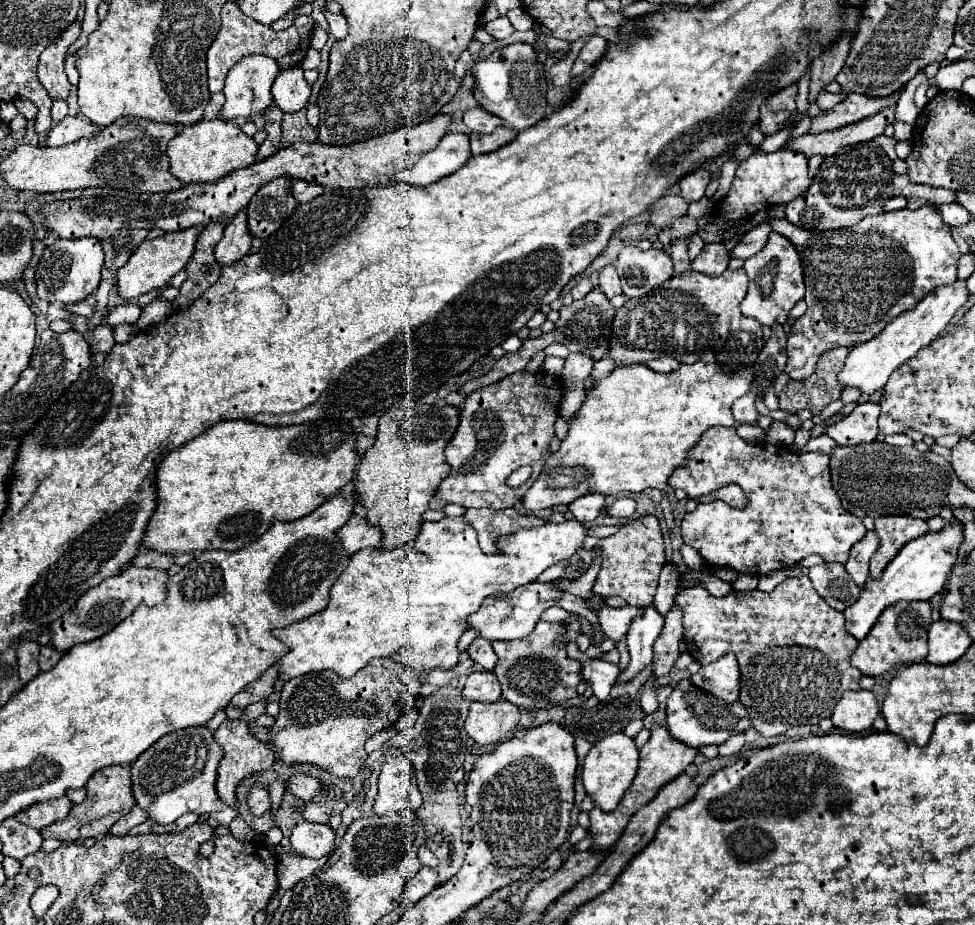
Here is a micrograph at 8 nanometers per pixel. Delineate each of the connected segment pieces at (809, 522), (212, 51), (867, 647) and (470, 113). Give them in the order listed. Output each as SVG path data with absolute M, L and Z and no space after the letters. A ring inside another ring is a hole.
M710 427L688 455L688 463L684 467L678 467L668 483L670 487L684 489L688 497L702 497L724 485L736 483L744 489L748 505L744 509L734 509L726 503L708 503L708 505L700 503L696 511L686 513L682 519L680 531L684 543L694 547L712 567L726 565L738 573L752 573L752 575L766 575L768 571L788 569L808 555L820 555L828 563L830 561L846 563L852 545L864 539L866 527L862 519L844 511L830 483L828 459L830 455L820 451L792 453L784 445L746 443L742 437L738 437L736 427Z
M234 1L226 3L222 7L222 27L218 31L218 37L214 39L214 43L208 49L208 85L210 85L210 93L220 93L224 89L224 79L228 75L228 71L246 55L250 53L264 53L270 55L274 61L278 61L280 69L288 69L288 67L296 67L302 63L308 45L310 45L310 33L314 29L314 21L308 15L298 15L292 23L292 27L276 33L272 31L268 25L262 25L254 19L248 19L244 13L240 13L238 5Z
M900 601L896 605L886 607L886 611L878 617L874 627L870 629L868 637L858 643L852 665L860 669L864 675L876 677L892 669L894 665L910 665L924 661L928 653L928 627L932 623L932 605L928 601ZM898 613L900 613L900 633L898 633Z
M474 107L474 109L468 109L464 113L464 125L470 131L476 131L476 133L492 133L502 123L500 123L500 119L496 115L484 111L482 107Z

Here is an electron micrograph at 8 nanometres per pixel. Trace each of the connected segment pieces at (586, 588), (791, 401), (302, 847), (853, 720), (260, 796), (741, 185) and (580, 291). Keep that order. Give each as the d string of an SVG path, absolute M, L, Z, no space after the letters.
M599 547L592 549L594 551L594 561L592 567L580 577L576 579L576 589L574 589L574 595L582 597L582 599L590 599L592 597L592 583L594 583L594 575L598 575L602 563L602 552Z
M850 347L830 349L820 355L814 373L802 381L788 381L788 385L778 395L780 409L786 413L798 413L810 409L820 413L828 403L840 399L844 387L838 383L838 373L844 367L844 361L850 353Z
M300 821L290 835L292 849L304 857L324 857L334 847L334 831L330 825Z
M844 691L842 699L834 707L832 723L842 733L868 731L878 717L878 703L872 691Z
M254 785L250 791L248 791L248 797L246 797L246 803L250 807L250 813L254 817L260 817L264 813L268 813L272 809L272 803L270 803L270 793L266 787L260 787L260 785Z
M788 147L778 149L774 153L764 153L756 149L748 159L740 163L728 195L718 203L714 213L728 221L750 219L760 209L766 209L772 205L786 205L792 199L804 195L810 183L812 183L812 177L808 171L808 159L802 153L792 151Z
M584 277L584 279L580 279L574 287L572 287L572 291L570 291L570 295L574 297L574 299L582 299L586 293L590 293L594 287L592 287L592 283L590 283L590 279L588 277Z

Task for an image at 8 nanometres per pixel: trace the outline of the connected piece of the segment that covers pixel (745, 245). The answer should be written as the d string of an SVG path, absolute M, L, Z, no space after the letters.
M762 223L762 225L758 225L758 227L750 229L750 231L742 237L742 241L734 247L732 255L734 255L734 257L740 257L740 259L748 259L748 257L756 255L756 253L768 243L768 235L770 235L770 233L772 233L772 227L768 227L768 223Z

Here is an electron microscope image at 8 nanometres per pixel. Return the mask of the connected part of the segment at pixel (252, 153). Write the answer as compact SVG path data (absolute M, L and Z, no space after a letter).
M202 119L200 123L184 127L166 149L166 155L170 159L170 173L182 181L188 183L212 183L236 169L248 167L256 161L258 145L252 137L244 135L242 129L234 121L222 121L222 119Z

